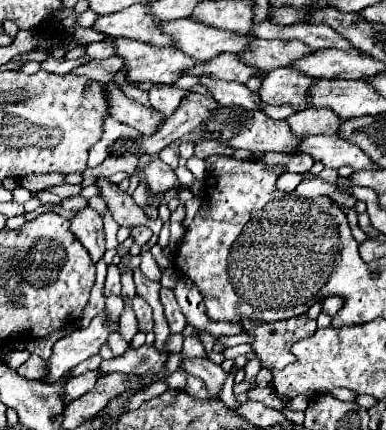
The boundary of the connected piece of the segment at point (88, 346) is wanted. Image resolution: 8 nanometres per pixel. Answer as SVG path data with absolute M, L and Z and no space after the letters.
M105 313L91 319L91 325L87 329L75 329L71 335L61 337L53 345L53 355L47 359L43 383L57 383L75 365L99 353L99 347L107 343L107 335L111 331L117 331L117 323L113 327L105 327L103 319Z

